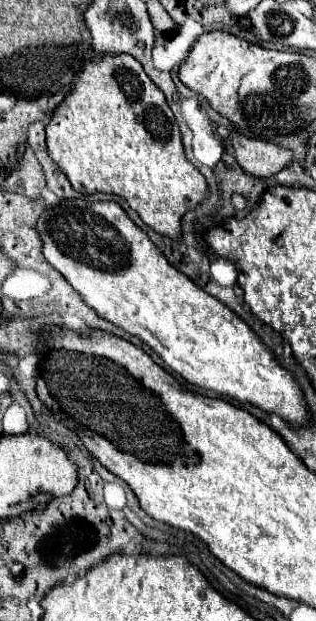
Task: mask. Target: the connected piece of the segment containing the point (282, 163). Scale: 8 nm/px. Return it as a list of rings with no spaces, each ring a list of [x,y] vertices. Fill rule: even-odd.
[[[231,133],[229,143],[235,149],[235,159],[241,169],[253,177],[271,177],[299,157],[287,147],[261,139],[247,139],[241,133]]]

